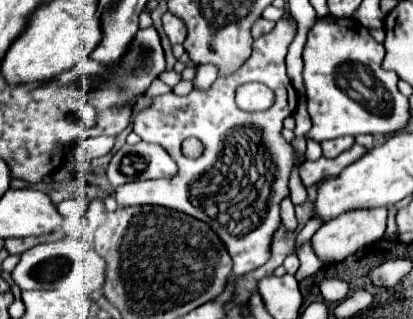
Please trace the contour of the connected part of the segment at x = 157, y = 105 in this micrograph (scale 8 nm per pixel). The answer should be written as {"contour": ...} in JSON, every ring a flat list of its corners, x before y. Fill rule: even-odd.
{"contour":[[277,21,275,29,267,35,261,35,253,43,253,55,245,61,241,69,237,69,231,75,219,77,207,91,205,89,193,89,189,95,159,95,151,99,151,105,141,111,133,121,133,131,143,139,161,145,171,159,177,163,177,173,171,179,157,179,157,181,133,181,127,185,117,187,115,199,119,207,129,205,161,205,175,211,185,211,191,217,197,217,213,227,217,235,223,239,231,259,233,259,233,275,245,275,261,265,265,265,271,257,271,243,273,235,281,225,279,217,279,203,289,195,289,175,297,163,305,161,305,155,297,155,293,145,287,143,281,135,283,131,283,119,293,115,297,109,297,91,291,85,287,73,285,73,285,55,295,39,295,25,291,21],[243,83,263,83,273,89,275,103,265,111,243,111,235,103,235,85],[187,137,197,137,203,143,203,155,197,159,185,157,181,151,181,143]]}

